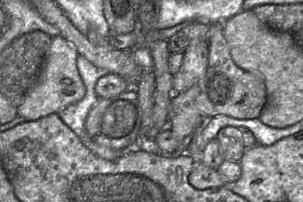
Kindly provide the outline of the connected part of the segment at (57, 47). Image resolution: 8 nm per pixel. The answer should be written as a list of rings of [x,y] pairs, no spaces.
[[[62,36],[53,37],[36,82],[17,107],[17,117],[22,117],[25,121],[38,120],[53,113],[57,114],[83,99],[86,88],[77,68],[78,56],[77,50]]]

